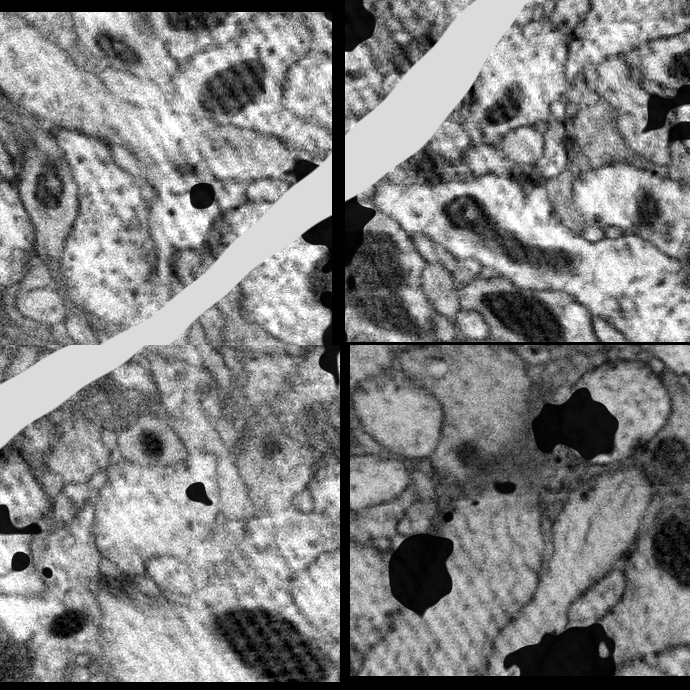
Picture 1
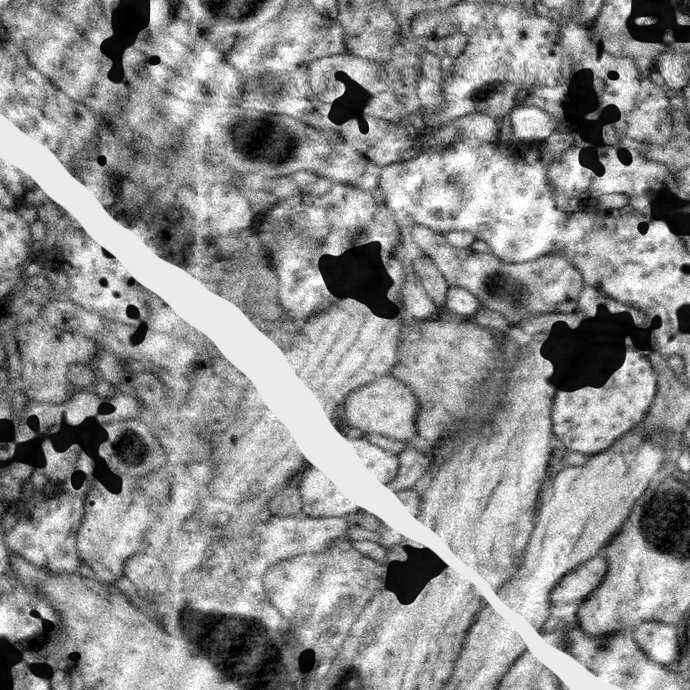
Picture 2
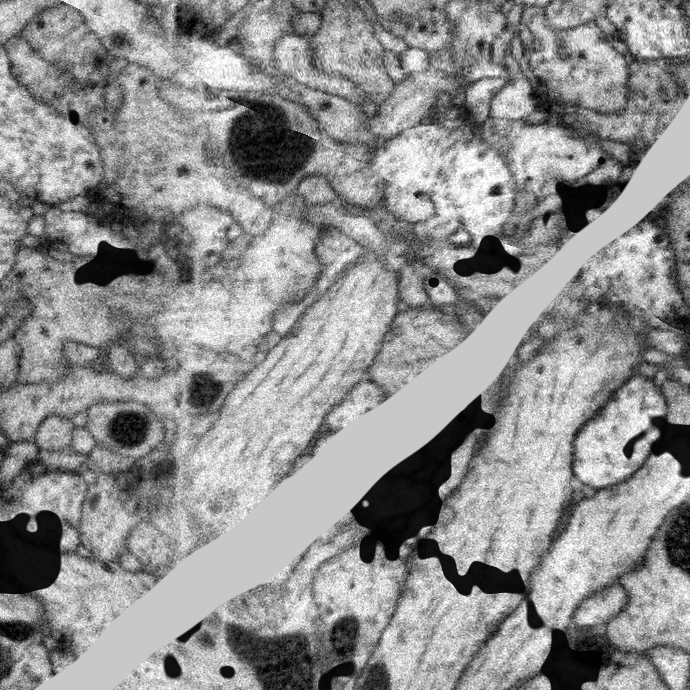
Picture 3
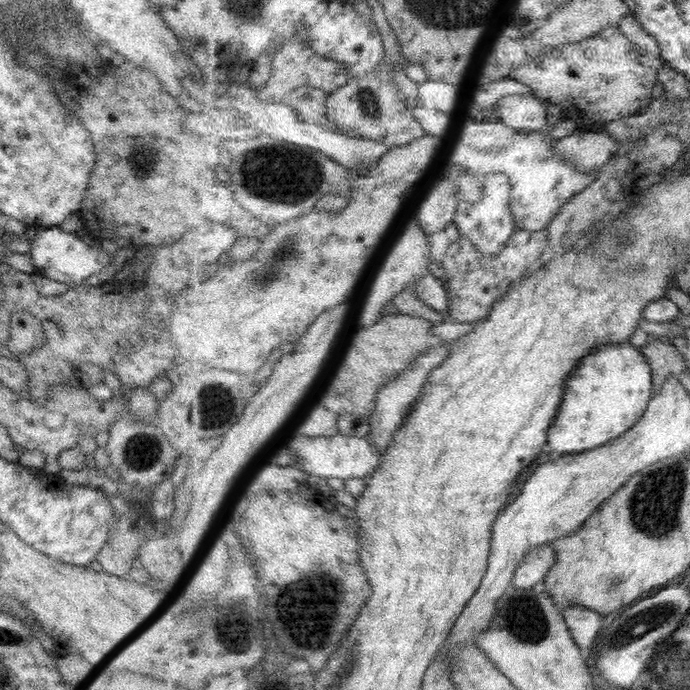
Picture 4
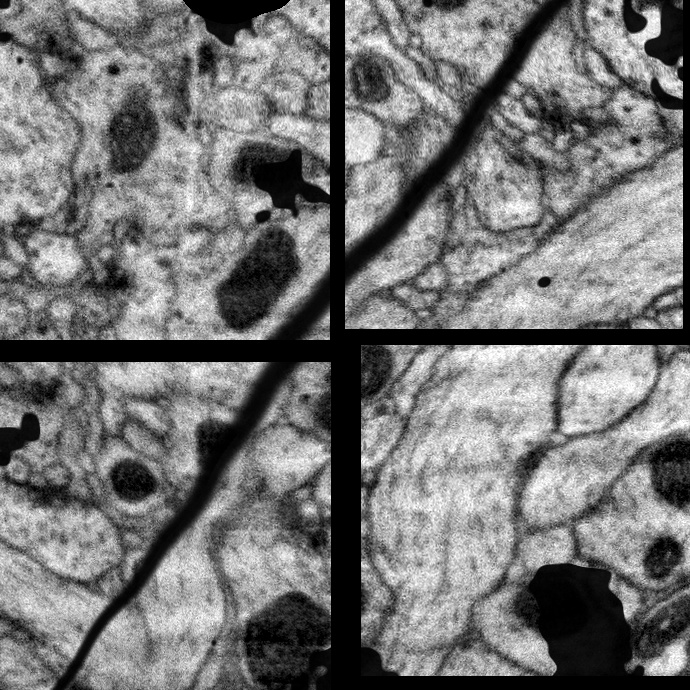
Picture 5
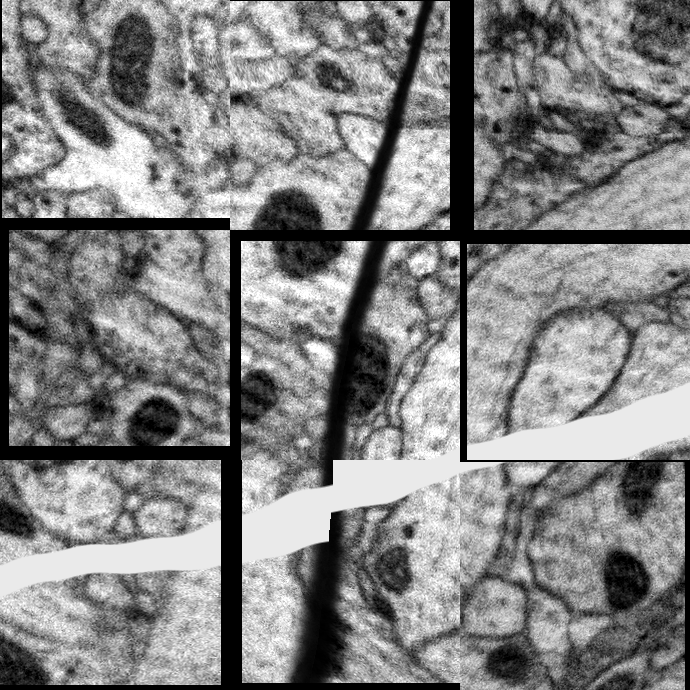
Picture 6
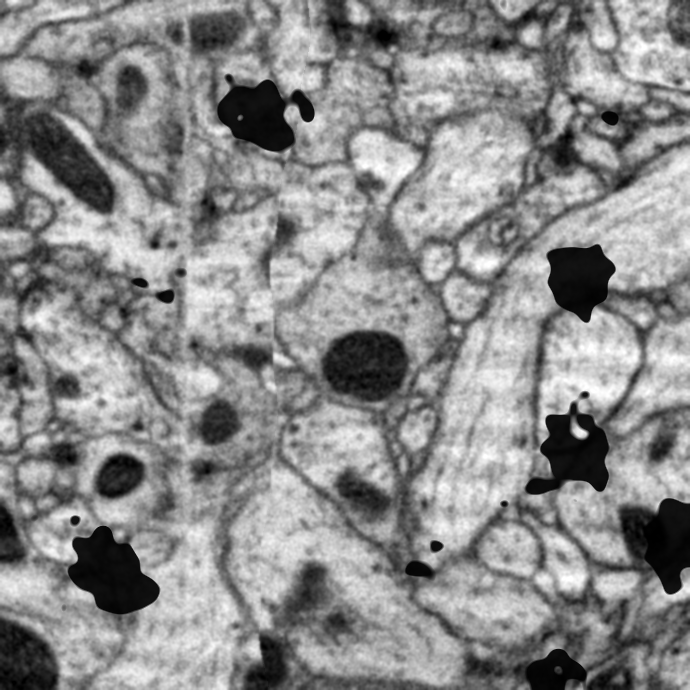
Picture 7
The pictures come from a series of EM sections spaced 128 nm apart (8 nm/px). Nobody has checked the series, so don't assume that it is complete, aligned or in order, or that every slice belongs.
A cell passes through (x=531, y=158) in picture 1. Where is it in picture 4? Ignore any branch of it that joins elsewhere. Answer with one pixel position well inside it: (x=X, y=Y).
(x=526, y=114)

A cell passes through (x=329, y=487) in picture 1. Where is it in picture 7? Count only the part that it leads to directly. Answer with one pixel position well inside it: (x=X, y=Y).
(x=415, y=434)

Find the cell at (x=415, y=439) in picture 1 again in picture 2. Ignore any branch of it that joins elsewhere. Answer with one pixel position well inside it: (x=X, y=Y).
(x=389, y=408)

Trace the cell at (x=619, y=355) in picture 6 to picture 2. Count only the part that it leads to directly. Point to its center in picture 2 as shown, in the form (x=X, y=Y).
(x=616, y=387)

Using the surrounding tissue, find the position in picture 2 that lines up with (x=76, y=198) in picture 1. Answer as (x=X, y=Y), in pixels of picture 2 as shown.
(x=109, y=185)

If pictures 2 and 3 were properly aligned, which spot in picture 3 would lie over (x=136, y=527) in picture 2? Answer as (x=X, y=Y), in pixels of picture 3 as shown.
(x=139, y=504)

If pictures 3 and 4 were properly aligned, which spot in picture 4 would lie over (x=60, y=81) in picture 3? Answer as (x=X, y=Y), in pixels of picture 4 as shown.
(x=62, y=80)

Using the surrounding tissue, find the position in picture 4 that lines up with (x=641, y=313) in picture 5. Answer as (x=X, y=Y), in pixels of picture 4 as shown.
(x=641, y=325)

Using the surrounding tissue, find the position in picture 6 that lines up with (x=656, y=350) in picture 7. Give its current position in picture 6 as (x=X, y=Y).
(x=645, y=341)

